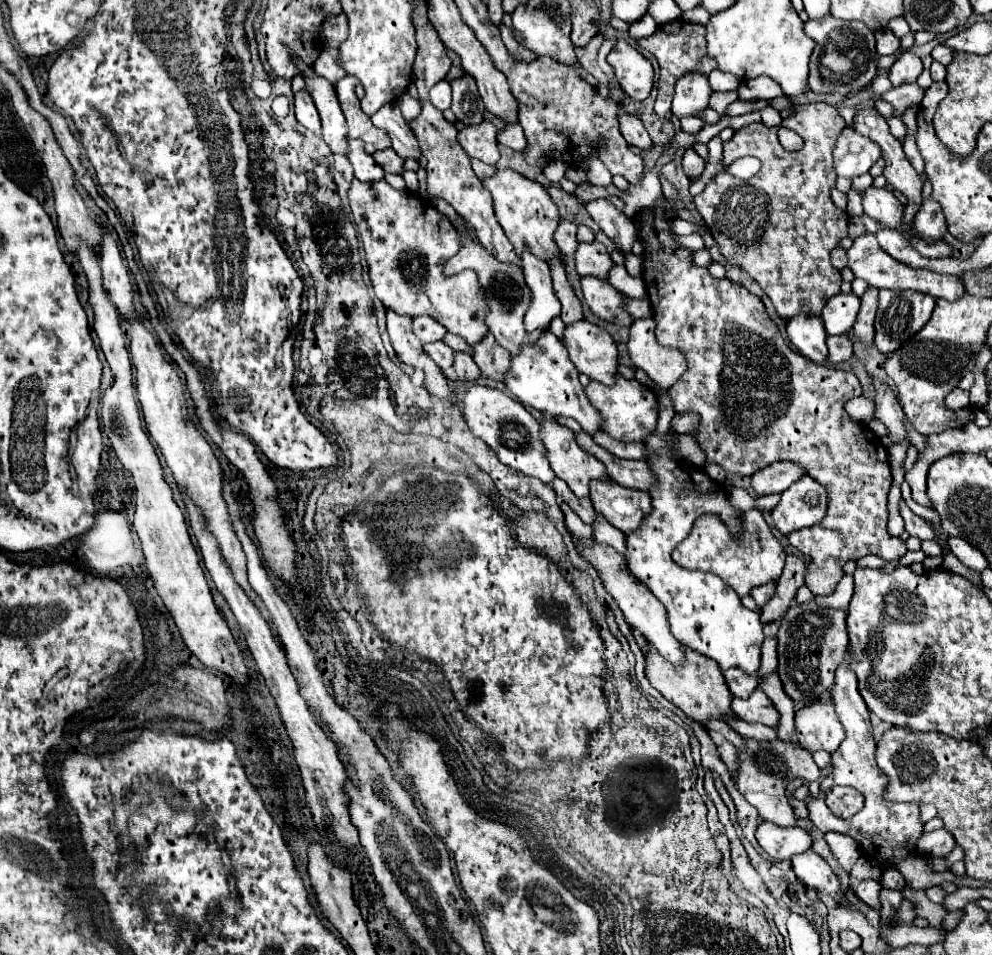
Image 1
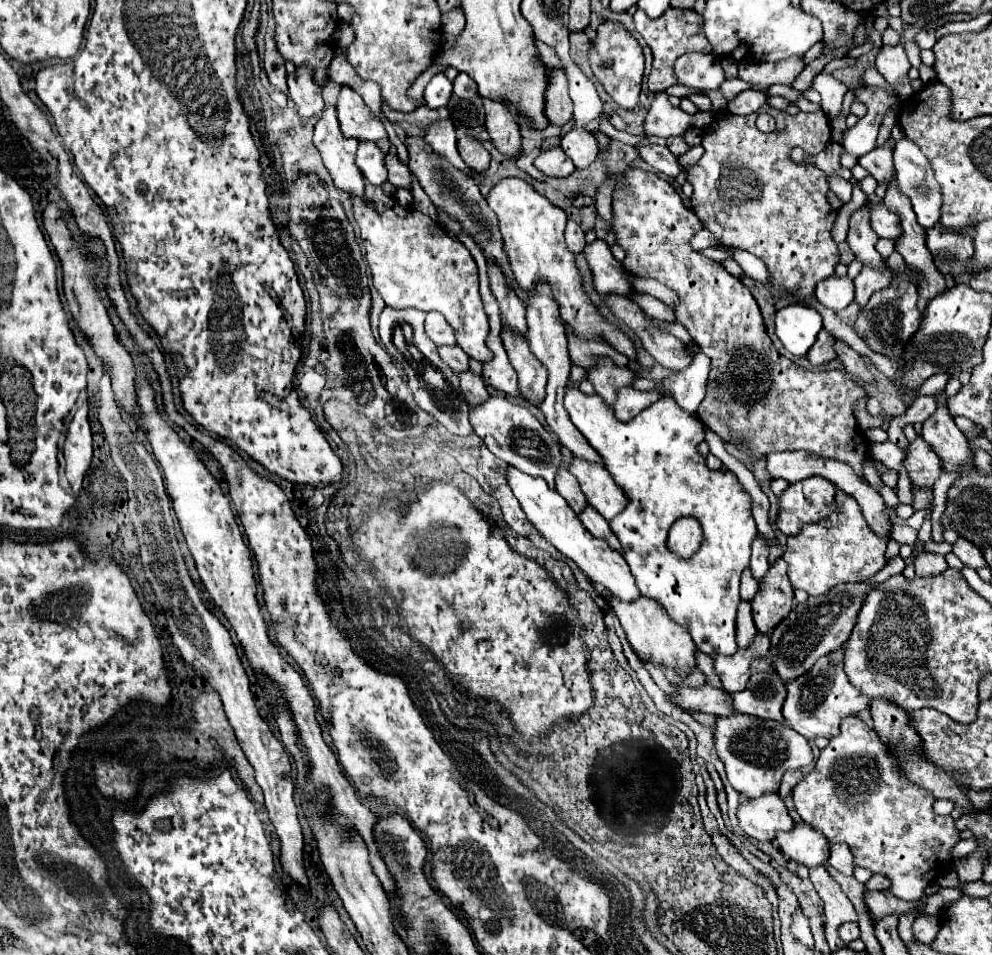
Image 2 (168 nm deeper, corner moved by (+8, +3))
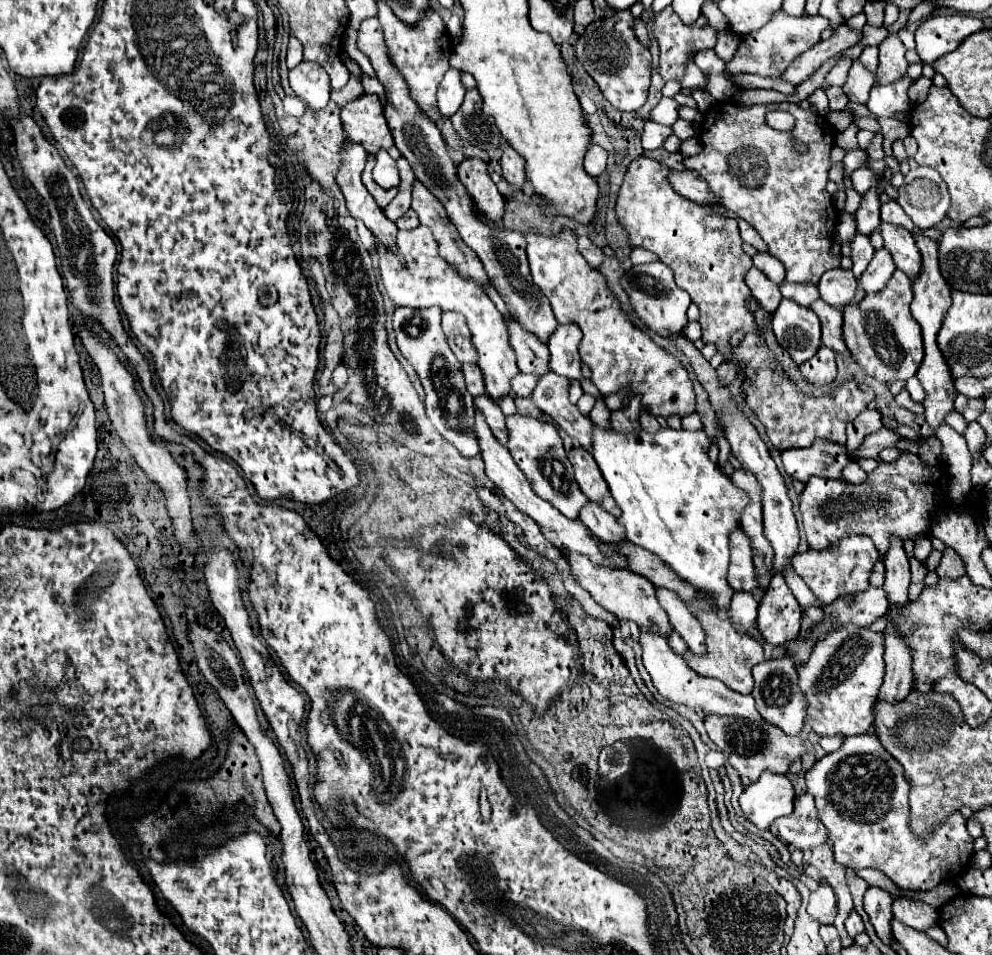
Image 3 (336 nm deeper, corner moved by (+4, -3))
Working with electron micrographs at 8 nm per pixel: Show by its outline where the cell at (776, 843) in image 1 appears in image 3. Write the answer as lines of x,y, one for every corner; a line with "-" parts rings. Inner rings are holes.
766,771
742,791
740,807
758,829
768,829
776,817
792,813
794,787
786,775

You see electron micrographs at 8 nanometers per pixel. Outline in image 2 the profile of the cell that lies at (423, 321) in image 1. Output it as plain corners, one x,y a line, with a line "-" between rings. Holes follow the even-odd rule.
428,313
426,321
424,321
424,327
426,327
426,335
436,345
454,345
456,343
454,331
452,331
452,327
446,323
446,319
442,315

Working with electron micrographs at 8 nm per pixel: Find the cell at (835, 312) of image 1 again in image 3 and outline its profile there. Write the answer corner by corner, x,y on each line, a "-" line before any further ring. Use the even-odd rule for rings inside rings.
842,267
830,269
820,277
820,297
834,307
844,307
854,301
856,293
856,277
852,271
846,271

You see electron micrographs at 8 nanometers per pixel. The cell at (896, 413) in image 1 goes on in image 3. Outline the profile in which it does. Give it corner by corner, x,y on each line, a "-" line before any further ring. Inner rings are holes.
822,299
814,301
810,309
818,315
822,325
822,343
838,353
848,353
842,339
842,309
826,305

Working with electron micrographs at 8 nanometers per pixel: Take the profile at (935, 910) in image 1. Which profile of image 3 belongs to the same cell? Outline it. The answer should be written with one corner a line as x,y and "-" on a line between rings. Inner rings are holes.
858,735
846,737
844,745
824,755
808,773
806,773
808,793
816,801
818,817
826,825
830,833
830,843
836,855
836,861
850,867
850,869
866,869
874,867
884,871
898,887
902,889
934,889
944,879
956,879
970,867
970,859
974,855
974,839
966,829
966,819
959,811
952,813
946,821
941,823
927,838
912,835
908,827
908,795
910,795
910,781
906,781
902,765
880,745
876,735

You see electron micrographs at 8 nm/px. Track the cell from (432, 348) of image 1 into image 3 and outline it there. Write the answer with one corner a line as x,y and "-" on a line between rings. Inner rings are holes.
464,365
464,379
472,397
486,395
486,389
482,385
482,371
478,369
478,365

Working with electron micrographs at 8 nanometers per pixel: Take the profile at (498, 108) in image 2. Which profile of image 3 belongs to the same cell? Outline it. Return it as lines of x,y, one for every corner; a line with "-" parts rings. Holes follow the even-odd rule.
504,147
504,155
502,155
502,177
516,189
520,191
522,185
524,185
524,161
522,157
510,149
510,147

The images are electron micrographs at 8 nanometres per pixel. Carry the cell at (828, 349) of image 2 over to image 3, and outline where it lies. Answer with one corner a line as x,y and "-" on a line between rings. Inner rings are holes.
822,345
822,347
818,349
818,353
816,353
812,359
808,359
806,363
802,363
798,369
800,369
800,375
802,375
808,383
812,383
812,385
816,385
816,387
828,385
828,383
832,383
832,381
836,379
834,351
828,349
826,345

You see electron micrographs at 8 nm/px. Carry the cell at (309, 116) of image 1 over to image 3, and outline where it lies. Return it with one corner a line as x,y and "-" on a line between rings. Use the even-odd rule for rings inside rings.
306,61
290,69
290,87
312,109
324,109
332,91
328,73
318,63

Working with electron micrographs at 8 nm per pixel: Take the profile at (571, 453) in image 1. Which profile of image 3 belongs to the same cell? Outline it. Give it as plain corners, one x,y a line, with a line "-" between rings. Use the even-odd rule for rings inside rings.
586,503
586,507
582,507
582,523
588,525
588,529
602,541
606,543
614,543
614,541
626,541
626,533
622,533
622,527
618,525
616,517
610,515
608,511
604,511
602,507
598,507
596,503

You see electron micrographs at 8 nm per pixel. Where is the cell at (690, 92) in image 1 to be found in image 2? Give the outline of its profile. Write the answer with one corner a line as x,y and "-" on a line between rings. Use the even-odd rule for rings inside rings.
686,53
678,57
674,63
674,73
680,85
700,89
700,93
718,89
720,83
724,81
720,59
704,53

